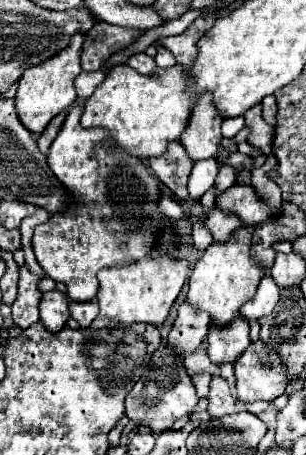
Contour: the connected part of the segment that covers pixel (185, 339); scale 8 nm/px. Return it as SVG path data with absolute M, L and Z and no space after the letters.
M181 303L175 325L167 337L169 341L167 345L177 349L179 355L185 357L207 339L207 331L209 331L209 315L205 315L205 311L193 311L189 303Z

